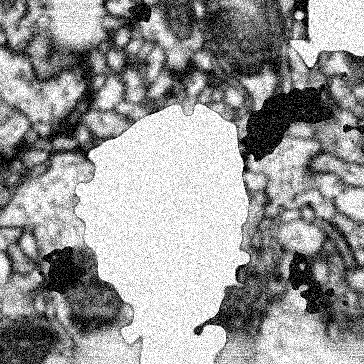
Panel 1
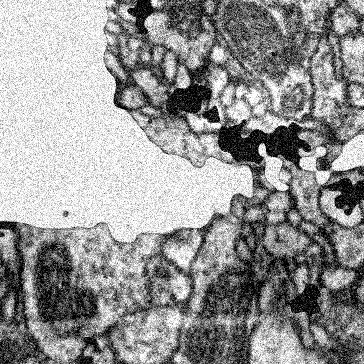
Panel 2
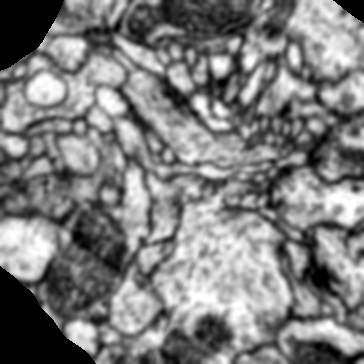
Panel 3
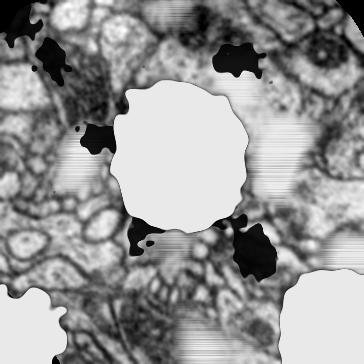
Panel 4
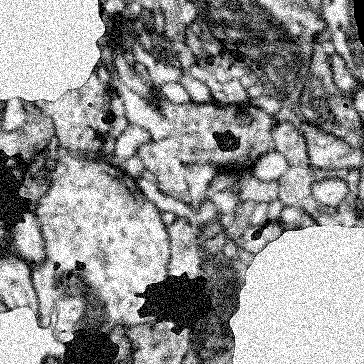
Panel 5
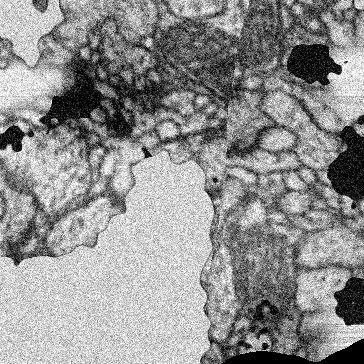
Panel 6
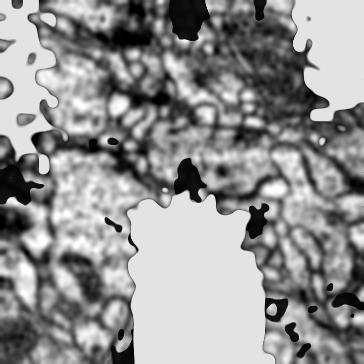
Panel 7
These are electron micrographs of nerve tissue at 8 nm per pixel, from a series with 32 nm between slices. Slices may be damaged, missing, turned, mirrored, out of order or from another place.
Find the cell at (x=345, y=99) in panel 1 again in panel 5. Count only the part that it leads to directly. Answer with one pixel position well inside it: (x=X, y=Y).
(x=344, y=81)

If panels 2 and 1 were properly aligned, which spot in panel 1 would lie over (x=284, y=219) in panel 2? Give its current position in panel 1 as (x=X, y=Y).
(x=296, y=217)

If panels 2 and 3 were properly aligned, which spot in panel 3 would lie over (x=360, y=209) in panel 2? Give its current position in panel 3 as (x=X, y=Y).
(x=28, y=80)

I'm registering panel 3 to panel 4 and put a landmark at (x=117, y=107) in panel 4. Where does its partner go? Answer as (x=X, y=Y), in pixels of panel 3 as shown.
(x=137, y=247)

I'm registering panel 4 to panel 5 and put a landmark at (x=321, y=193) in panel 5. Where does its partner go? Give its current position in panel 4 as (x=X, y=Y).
(x=33, y=237)

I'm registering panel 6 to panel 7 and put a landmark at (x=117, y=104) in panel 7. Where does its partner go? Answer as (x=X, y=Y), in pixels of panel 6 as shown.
(x=95, y=154)

